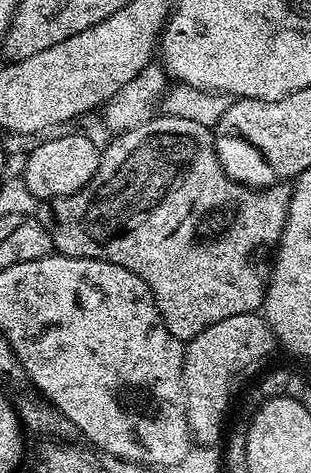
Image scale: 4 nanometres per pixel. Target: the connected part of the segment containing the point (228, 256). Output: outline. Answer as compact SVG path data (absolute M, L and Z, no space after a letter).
M155 115L139 127L131 127L127 131L116 134L112 140L109 146L101 149L99 167L91 183L87 183L87 187L66 197L53 197L49 201L38 204L35 216L39 223L43 223L43 231L51 235L54 250L62 257L90 257L115 263L139 275L139 279L147 283L167 331L171 331L171 335L175 335L182 343L187 343L195 335L199 335L199 331L211 327L211 323L219 323L219 319L231 319L231 315L258 312L265 303L265 286L267 274L271 268L271 254L277 248L277 242L281 239L281 232L287 219L290 186L282 183L268 185L266 189L253 189L250 185L240 185L235 179L231 179L223 171L217 158L217 152L213 146L213 129L203 123L194 123L192 119Z

